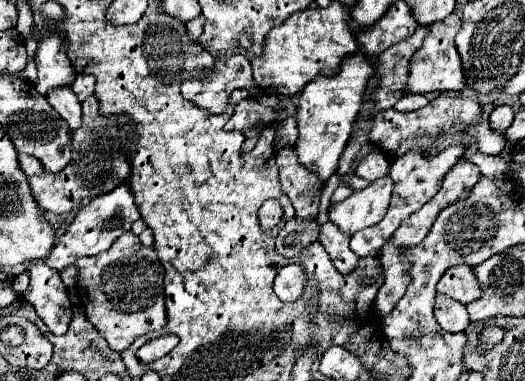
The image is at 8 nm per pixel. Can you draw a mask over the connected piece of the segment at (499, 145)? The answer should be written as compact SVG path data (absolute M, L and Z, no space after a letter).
M485 103L481 105L481 123L469 127L467 131L467 137L471 139L477 139L479 143L479 149L483 153L493 153L493 155L499 155L503 149L505 149L505 137L491 131L489 127L489 113L493 111L493 103Z

